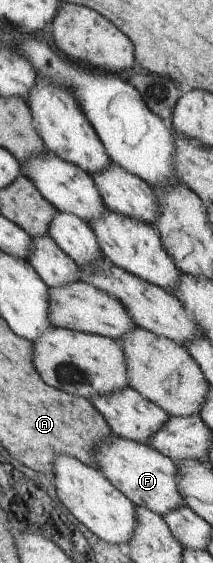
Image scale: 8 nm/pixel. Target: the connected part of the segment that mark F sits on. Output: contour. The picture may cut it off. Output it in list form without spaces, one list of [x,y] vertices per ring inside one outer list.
[[[113,433],[112,443],[103,443],[96,447],[95,459],[98,460],[99,471],[136,507],[143,506],[163,516],[179,506],[186,506],[175,479],[176,462],[150,444],[128,441]]]

